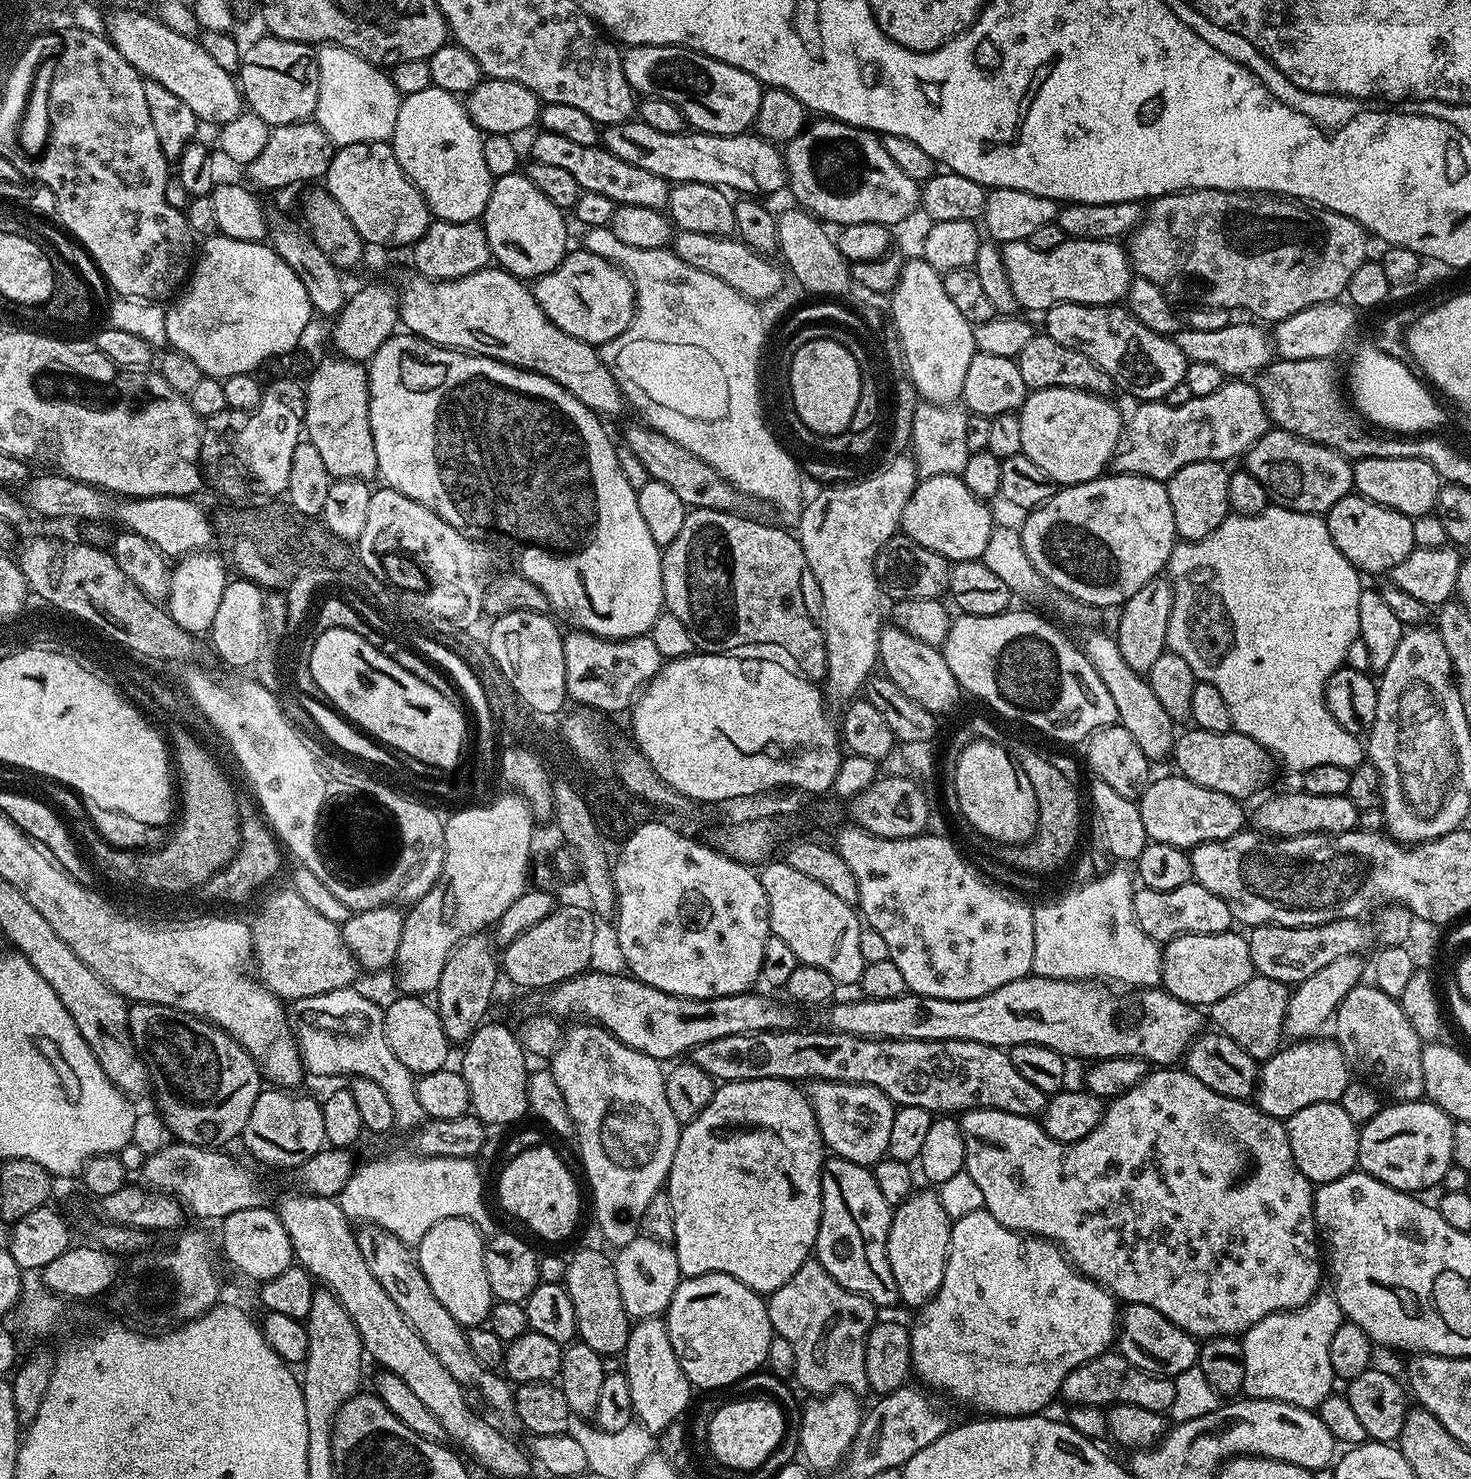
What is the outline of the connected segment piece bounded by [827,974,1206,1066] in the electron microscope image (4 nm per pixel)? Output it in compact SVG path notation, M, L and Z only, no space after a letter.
M1029 974L1018 978L1018 982L1006 982L1006 986L998 986L998 990L990 994L982 994L982 998L969 1000L926 998L911 994L889 1000L855 998L844 1000L841 1004L833 1003L827 1009L827 1027L833 1032L871 1040L969 1040L1005 1050L1019 1044L1037 1044L1065 1058L1081 1056L1084 1062L1105 1060L1111 1056L1133 1056L1148 1061L1152 1066L1175 1065L1205 1027L1205 1013L1203 1016L1200 1013L1203 1011L1197 1005L1174 998L1163 987L1128 990L1125 996L1115 996L1108 988L1111 987L1100 982L1055 980Z

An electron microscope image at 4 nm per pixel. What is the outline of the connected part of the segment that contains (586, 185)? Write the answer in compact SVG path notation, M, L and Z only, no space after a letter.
M543 130L537 133L532 140L531 159L567 170L583 191L606 194L606 198L610 198L618 206L629 204L667 209L670 184L669 181L658 178L658 174L650 174L650 170L642 170L642 166L630 166L630 162L622 162L622 158L614 158L614 154L610 154L602 146L581 146L579 142L570 142L570 138L562 138L562 134L550 134Z

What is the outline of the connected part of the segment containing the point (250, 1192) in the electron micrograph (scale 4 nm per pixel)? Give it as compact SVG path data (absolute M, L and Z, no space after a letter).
M171 1143L145 1159L143 1187L175 1196L180 1207L191 1215L193 1212L196 1216L209 1216L215 1222L223 1222L237 1210L265 1207L263 1186L242 1165L235 1164L224 1150L209 1150L198 1144Z

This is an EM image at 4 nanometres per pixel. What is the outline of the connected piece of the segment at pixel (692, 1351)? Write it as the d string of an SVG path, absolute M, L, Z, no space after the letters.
M717 1272L681 1279L668 1307L666 1323L670 1346L674 1346L674 1354L678 1354L678 1362L686 1378L697 1389L724 1388L727 1384L738 1383L743 1376L751 1377L767 1361L774 1335L765 1297L750 1290L750 1286L738 1282L738 1278Z

